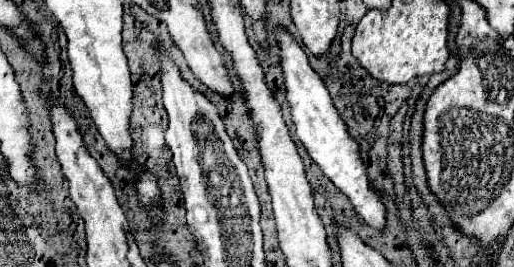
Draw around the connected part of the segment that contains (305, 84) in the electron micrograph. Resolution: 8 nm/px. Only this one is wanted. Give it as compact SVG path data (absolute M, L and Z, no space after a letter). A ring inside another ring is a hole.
M276 31L278 43L280 43L280 55L282 55L282 71L286 77L286 95L288 103L292 107L292 117L296 123L296 135L306 147L308 155L318 163L318 167L324 171L324 175L348 197L358 217L364 219L366 225L370 225L376 231L384 231L386 227L386 207L374 193L368 181L366 165L360 157L360 145L358 141L348 133L348 125L342 119L340 111L336 109L324 81L320 75L310 67L306 53L302 47L294 41L294 37L286 31Z

